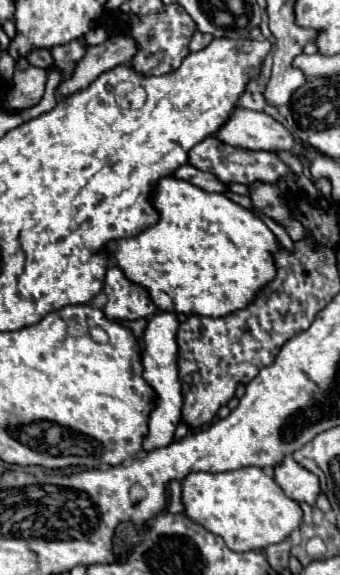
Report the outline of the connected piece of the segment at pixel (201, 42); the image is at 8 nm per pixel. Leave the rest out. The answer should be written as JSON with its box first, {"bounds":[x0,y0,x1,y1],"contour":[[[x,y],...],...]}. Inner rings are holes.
{"bounds":[190,31,214,51],"contour":[[[196,31],[196,33],[192,35],[192,39],[190,39],[190,51],[200,51],[200,49],[208,47],[212,39],[214,39],[212,35],[206,35],[206,33],[200,33],[200,31]]]}

